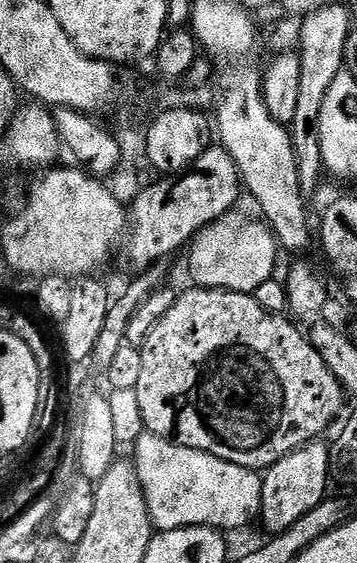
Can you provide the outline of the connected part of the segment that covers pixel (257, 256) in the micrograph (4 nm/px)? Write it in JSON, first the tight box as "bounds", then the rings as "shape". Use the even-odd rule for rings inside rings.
{"bounds":[188,212,281,295],"shape":[[[243,212],[220,216],[204,226],[192,237],[188,250],[189,272],[196,287],[227,290],[233,286],[233,289],[243,288],[243,293],[252,295],[272,278],[281,253],[272,227],[264,221],[247,218]]]}

